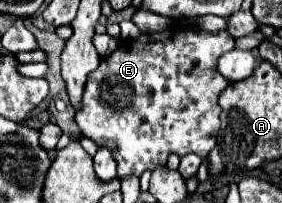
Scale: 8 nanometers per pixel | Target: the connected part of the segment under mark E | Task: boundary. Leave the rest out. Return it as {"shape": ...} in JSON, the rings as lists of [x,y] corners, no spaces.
{"shape":[[[169,27],[161,33],[141,33],[133,39],[133,43],[121,41],[111,55],[101,59],[97,71],[89,73],[83,109],[75,115],[75,121],[81,133],[93,139],[97,147],[113,149],[113,159],[117,161],[117,179],[125,179],[129,175],[141,177],[145,171],[165,165],[171,153],[177,153],[179,157],[195,153],[201,159],[209,155],[221,125],[221,107],[217,97],[229,85],[229,79],[217,73],[217,61],[231,49],[235,49],[235,37],[229,37],[227,31],[209,33],[191,31],[191,27]]]}

